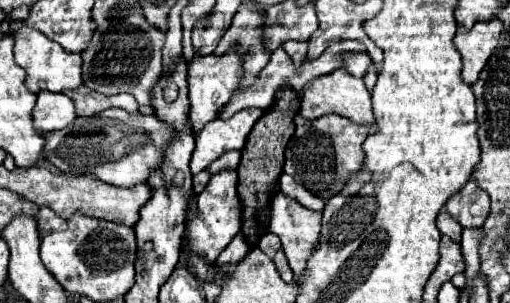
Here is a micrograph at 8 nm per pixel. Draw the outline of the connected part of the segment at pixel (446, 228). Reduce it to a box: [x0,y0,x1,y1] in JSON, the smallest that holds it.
[437,210,461,242]

